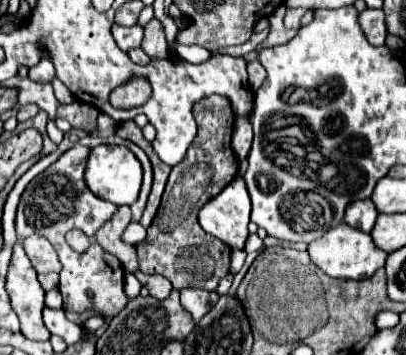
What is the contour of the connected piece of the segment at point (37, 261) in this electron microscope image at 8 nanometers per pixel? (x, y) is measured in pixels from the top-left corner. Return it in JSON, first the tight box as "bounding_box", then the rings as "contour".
{"bounding_box":[24,236,60,274],"contour":[[[32,236],[32,238],[26,238],[24,240],[24,250],[34,266],[34,270],[38,274],[46,274],[46,272],[60,272],[60,260],[56,256],[56,250],[52,248],[52,244],[42,238],[42,236]]]}

